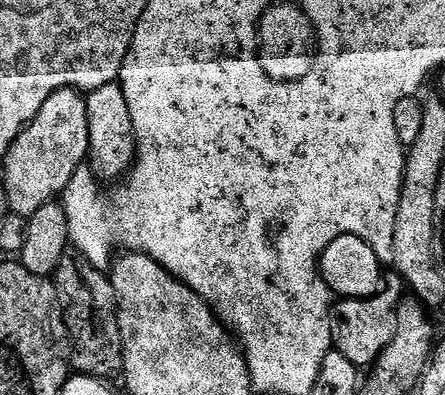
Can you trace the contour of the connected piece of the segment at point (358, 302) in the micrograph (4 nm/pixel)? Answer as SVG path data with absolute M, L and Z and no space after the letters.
M393 275L387 284L373 297L341 299L332 306L329 326L333 336L333 349L358 367L372 366L393 338L397 307L403 299L403 282Z

